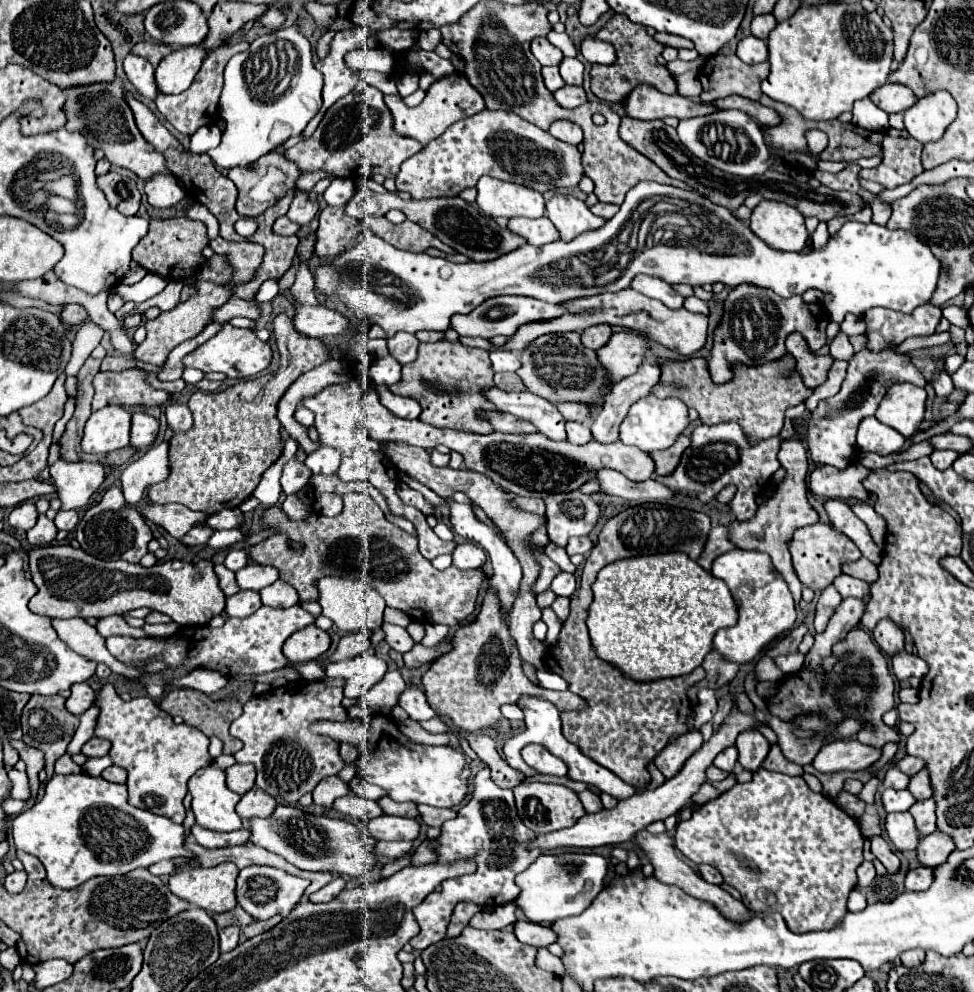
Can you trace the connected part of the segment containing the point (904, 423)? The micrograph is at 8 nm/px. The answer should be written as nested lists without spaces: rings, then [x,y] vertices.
[[[906,382],[890,386],[884,400],[880,402],[876,418],[886,426],[898,430],[904,438],[910,438],[912,434],[916,434],[918,426],[924,420],[926,396],[928,394],[924,388],[910,386]]]

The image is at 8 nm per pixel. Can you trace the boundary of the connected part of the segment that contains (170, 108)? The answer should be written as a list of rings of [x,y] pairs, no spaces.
[[[238,42],[238,44],[224,44],[220,46],[218,50],[212,50],[200,72],[196,74],[192,86],[180,94],[158,94],[156,98],[156,106],[158,106],[158,112],[182,134],[186,136],[192,136],[198,128],[202,126],[208,126],[208,124],[216,124],[218,120],[218,98],[220,98],[220,92],[222,92],[222,86],[224,86],[224,78],[222,78],[222,72],[224,72],[224,66],[226,62],[238,54],[238,52],[244,52],[248,48],[248,42]]]

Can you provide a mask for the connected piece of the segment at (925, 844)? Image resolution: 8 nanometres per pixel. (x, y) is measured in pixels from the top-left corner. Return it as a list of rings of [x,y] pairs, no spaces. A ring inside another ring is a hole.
[[[938,830],[930,836],[922,836],[916,848],[916,858],[922,866],[938,866],[944,864],[946,858],[950,856],[950,852],[954,850],[954,842],[950,836],[940,834]]]

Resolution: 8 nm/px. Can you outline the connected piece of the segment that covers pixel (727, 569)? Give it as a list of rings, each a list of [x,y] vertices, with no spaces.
[[[734,548],[714,560],[712,574],[726,582],[740,614],[736,626],[724,628],[714,636],[712,646],[718,654],[722,654],[722,658],[734,664],[754,662],[774,640],[778,640],[780,636],[792,630],[796,620],[794,600],[784,578],[772,566],[772,560],[768,554]]]

